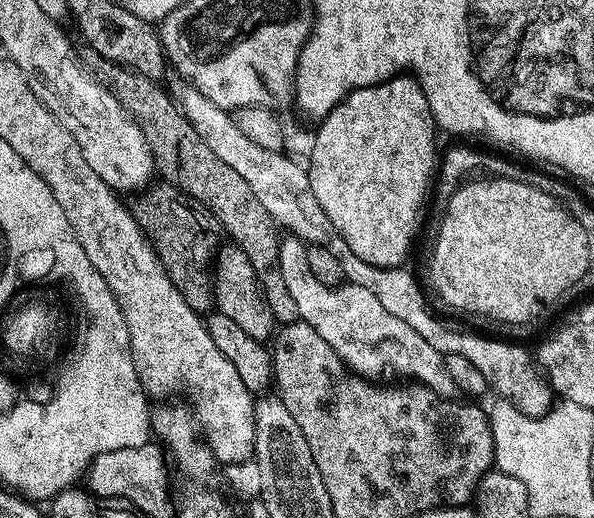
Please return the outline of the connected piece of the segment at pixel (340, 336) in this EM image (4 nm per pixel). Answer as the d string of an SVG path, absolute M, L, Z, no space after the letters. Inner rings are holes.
M292 234L285 237L278 243L277 265L288 292L294 297L298 319L315 328L349 370L366 380L377 380L379 376L414 378L417 386L425 386L437 394L453 396L458 393L445 370L442 355L431 348L419 332L407 328L404 321L388 313L380 301L361 286L348 282L338 287L320 283L307 263L306 243Z

